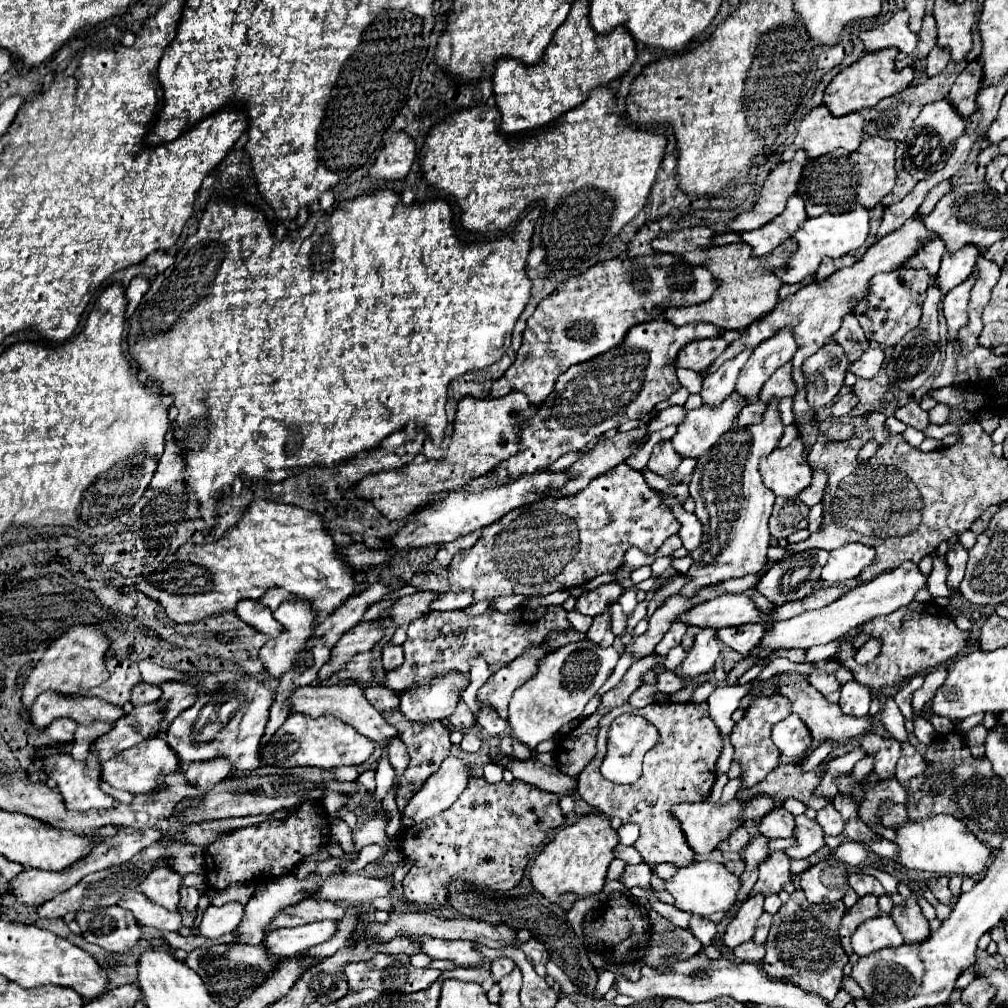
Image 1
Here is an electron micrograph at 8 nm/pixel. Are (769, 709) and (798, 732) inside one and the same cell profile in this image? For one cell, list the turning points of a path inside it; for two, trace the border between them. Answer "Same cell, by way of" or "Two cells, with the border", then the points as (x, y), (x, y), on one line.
Two cells, with the border (782, 755), (773, 740), (771, 740), (771, 734), (775, 724), (785, 720), (792, 713)

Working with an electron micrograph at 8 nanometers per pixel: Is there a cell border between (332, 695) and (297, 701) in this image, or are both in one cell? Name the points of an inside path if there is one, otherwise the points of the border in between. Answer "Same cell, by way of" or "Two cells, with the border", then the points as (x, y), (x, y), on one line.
Same cell, by way of (332, 698)

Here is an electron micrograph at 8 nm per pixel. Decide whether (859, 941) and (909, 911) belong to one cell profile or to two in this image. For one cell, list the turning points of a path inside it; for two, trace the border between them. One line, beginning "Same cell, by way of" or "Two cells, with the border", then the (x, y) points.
Two cells, with the border (891, 915), (891, 918), (893, 918), (895, 924), (897, 924), (899, 930), (901, 931), (904, 943)

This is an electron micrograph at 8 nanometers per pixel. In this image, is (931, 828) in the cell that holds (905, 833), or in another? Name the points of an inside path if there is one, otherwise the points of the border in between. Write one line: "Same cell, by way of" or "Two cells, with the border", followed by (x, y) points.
Same cell, by way of (922, 834)

